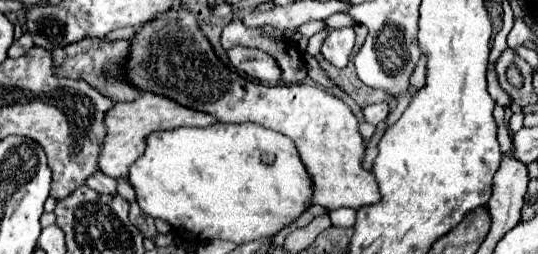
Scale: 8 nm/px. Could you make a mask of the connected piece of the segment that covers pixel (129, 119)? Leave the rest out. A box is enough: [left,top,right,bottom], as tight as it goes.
[99,93,217,177]

